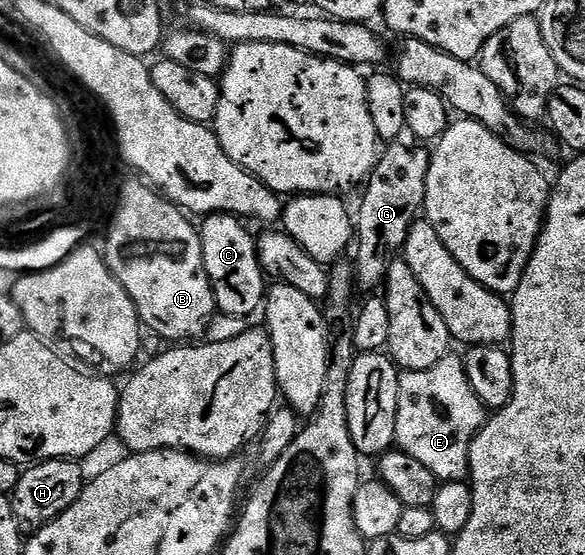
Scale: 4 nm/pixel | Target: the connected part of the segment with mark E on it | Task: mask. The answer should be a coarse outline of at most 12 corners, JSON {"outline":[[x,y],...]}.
{"outline":[[449,353],[399,377],[396,444],[469,475],[485,408]]}

